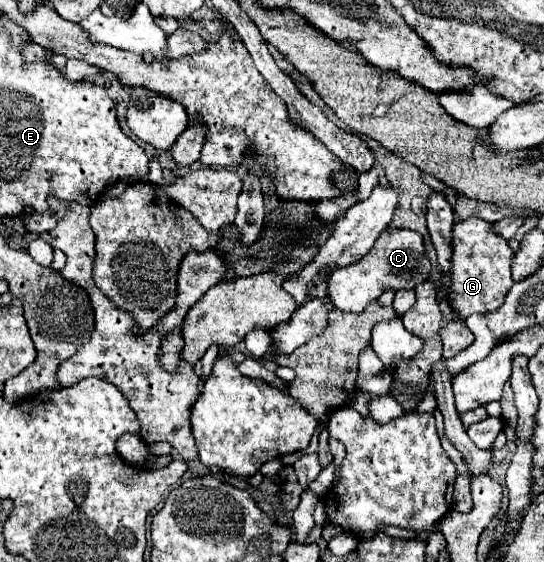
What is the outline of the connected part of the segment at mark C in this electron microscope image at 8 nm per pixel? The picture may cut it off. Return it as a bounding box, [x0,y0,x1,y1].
[328,230,430,312]

